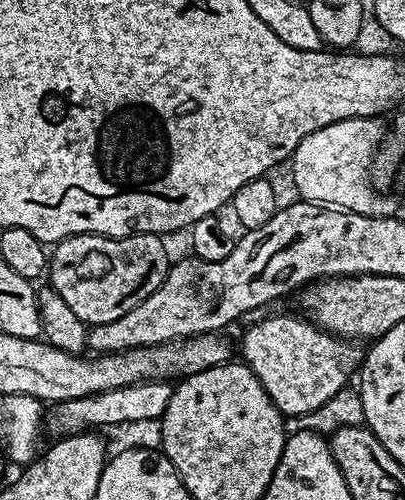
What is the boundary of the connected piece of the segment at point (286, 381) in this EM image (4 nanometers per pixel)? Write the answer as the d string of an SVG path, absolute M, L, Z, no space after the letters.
M268 317L265 321L250 326L244 333L244 342L238 345L239 352L240 349L244 352L243 364L252 368L266 395L270 395L270 399L288 419L300 417L303 413L313 413L334 399L334 395L338 395L338 391L342 391L351 382L348 381L351 377L353 380L362 364L362 349L360 353L359 344L343 337L334 337L311 320L300 317Z

